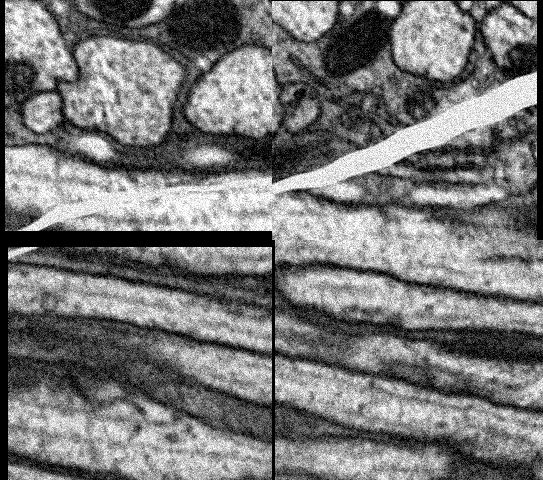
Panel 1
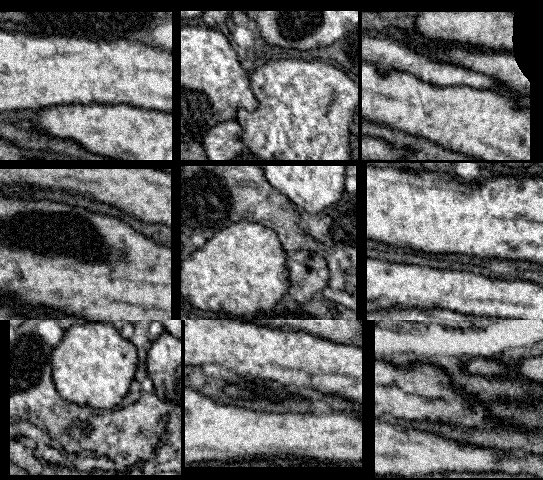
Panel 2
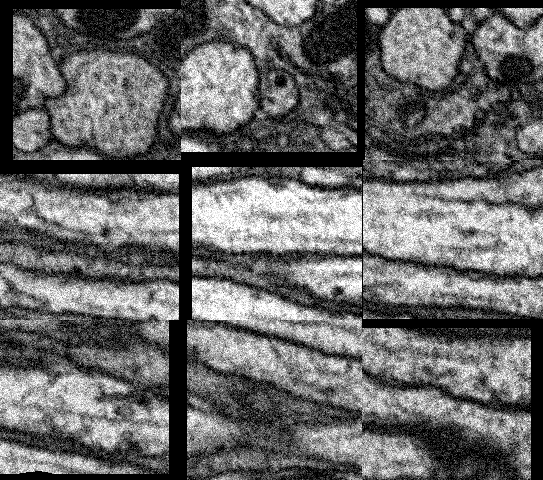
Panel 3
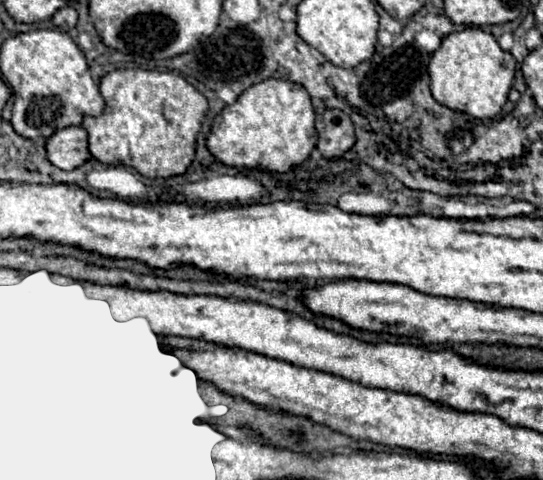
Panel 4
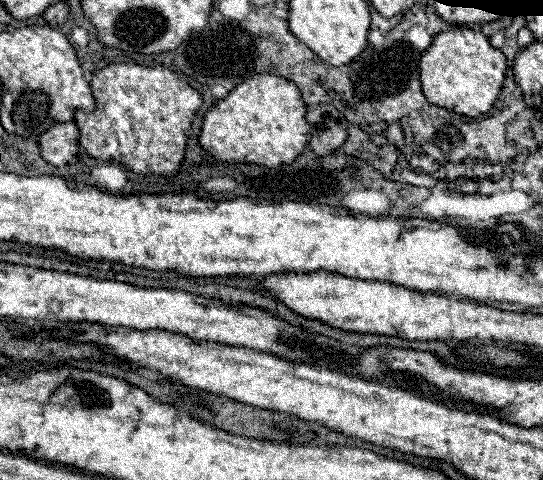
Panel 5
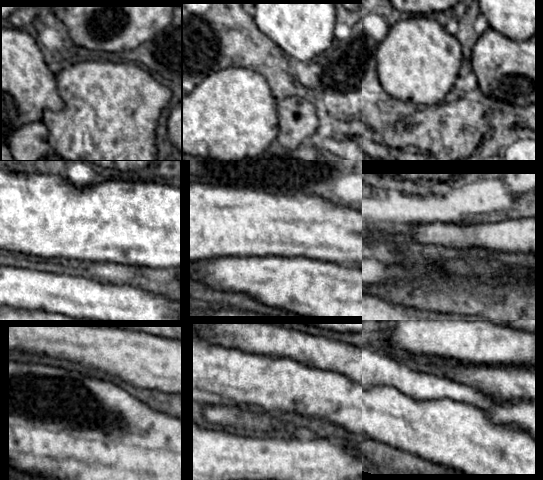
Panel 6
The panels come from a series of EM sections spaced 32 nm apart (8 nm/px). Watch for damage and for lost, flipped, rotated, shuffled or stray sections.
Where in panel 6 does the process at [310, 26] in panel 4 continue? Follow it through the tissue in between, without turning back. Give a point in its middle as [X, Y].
[297, 13]

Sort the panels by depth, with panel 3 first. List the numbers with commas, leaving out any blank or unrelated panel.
3, 4, 1, 5, 2, 6

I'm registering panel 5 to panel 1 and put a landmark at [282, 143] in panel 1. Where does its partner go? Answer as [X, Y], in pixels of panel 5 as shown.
[305, 163]

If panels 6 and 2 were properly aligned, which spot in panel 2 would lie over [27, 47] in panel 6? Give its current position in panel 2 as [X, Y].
[220, 46]

